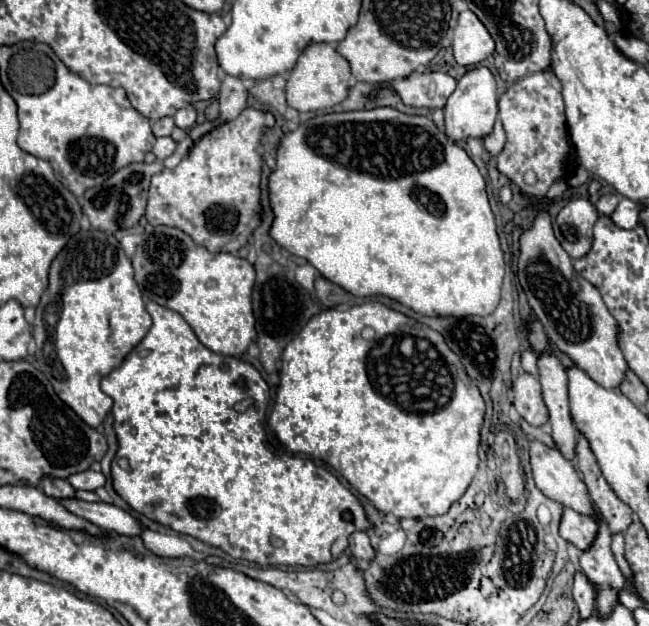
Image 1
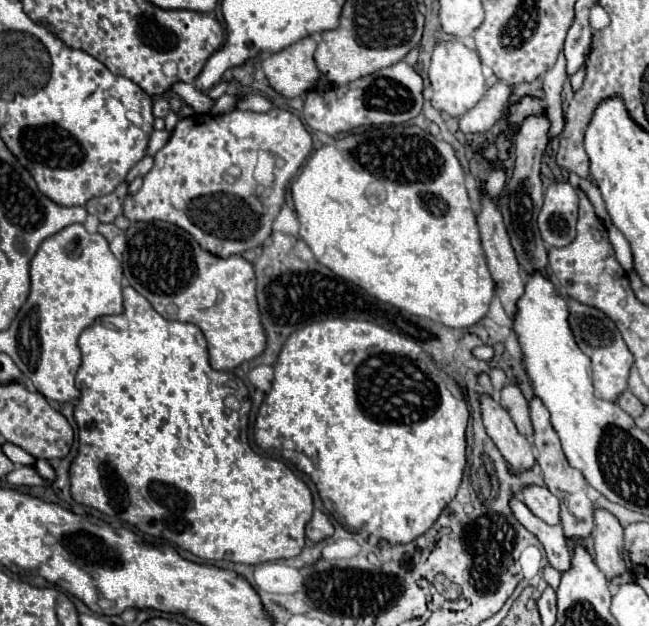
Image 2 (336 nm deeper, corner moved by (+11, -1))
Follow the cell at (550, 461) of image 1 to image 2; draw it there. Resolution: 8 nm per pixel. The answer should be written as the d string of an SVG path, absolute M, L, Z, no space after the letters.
M485 393L479 395L479 405L481 405L481 417L483 417L485 431L493 439L493 443L497 445L505 461L517 471L531 469L535 463L533 449L529 441L517 431L509 413L493 397Z

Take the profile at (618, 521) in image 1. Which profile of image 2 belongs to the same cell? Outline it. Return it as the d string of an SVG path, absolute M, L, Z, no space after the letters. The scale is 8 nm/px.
M595 509L597 529L593 533L595 563L603 575L611 581L627 571L625 547L623 547L623 527L605 509Z

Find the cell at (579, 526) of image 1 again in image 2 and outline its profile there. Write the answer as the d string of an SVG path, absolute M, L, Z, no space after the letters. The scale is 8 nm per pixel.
M529 485L523 489L521 495L533 515L537 515L539 519L543 519L549 525L559 523L559 499L547 487Z

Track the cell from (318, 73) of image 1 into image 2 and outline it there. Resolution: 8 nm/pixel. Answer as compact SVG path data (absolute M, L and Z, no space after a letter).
M305 37L291 47L271 53L261 61L261 69L269 79L269 85L285 95L299 97L315 87L319 79L319 69L313 61L317 43L311 37Z

